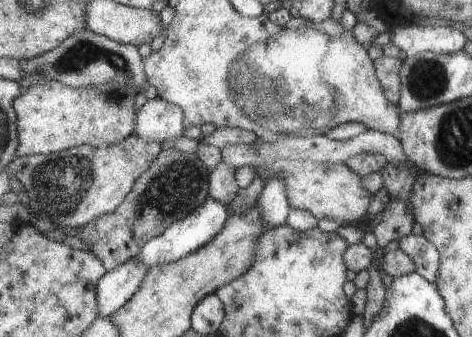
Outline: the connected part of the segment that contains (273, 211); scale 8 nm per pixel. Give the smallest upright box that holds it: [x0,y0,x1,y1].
[257,175,292,230]

